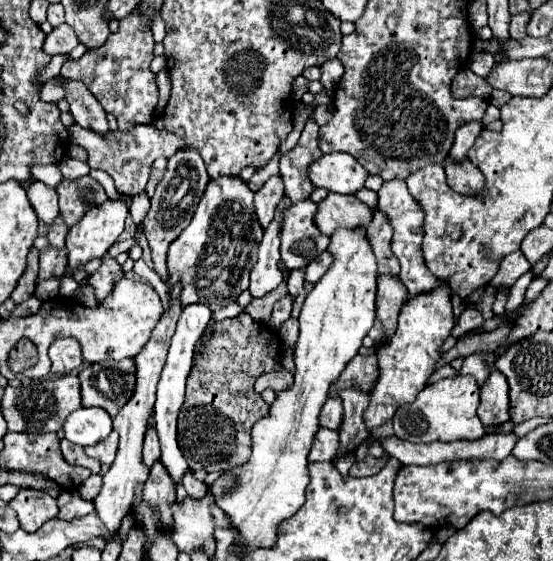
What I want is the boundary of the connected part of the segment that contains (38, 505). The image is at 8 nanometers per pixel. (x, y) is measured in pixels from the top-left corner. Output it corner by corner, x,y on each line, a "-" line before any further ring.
21,489
11,501
9,507
17,511
23,531
37,531
45,521
57,515
57,501
45,491
39,489

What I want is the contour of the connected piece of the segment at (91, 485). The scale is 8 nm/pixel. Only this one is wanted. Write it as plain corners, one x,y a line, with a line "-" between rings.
91,475
85,483
81,483
79,487
79,493
83,499
95,499
97,497
97,491
101,491
101,475

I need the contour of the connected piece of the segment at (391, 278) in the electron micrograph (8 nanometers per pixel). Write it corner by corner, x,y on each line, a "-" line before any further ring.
379,275
377,279
377,317
385,325
385,337
391,337
397,329
397,317
409,291
401,283
399,275

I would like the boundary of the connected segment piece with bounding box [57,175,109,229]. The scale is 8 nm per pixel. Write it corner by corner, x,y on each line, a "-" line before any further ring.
79,177
75,181
63,179
57,185
57,193
59,193
59,209
61,209
61,217
65,219
67,227
71,229
75,223
79,223
81,215
85,215
85,211
105,203
107,193
101,187
101,183
97,183
93,177

